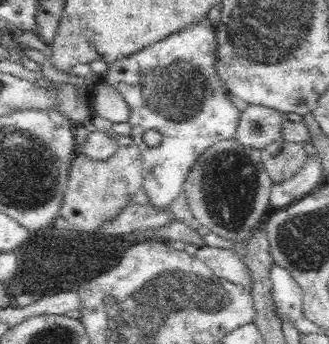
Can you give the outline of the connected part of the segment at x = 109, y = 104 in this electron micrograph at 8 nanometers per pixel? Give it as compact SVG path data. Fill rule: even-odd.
M100 78L97 79L92 85L89 97L93 104L93 110L96 111L98 116L104 117L104 119L108 119L112 123L128 121L130 109L118 91L110 84Z

